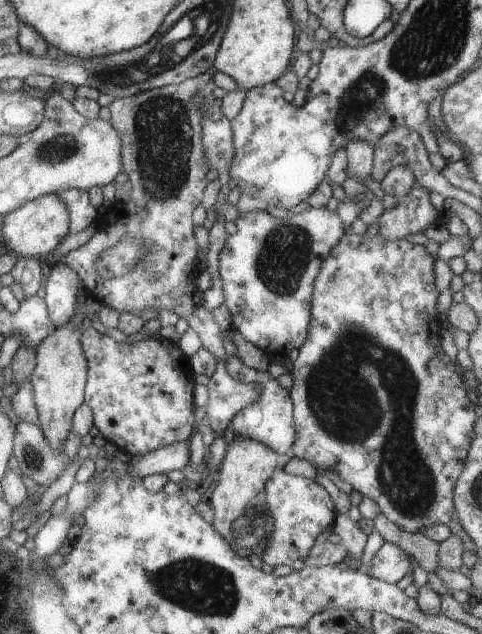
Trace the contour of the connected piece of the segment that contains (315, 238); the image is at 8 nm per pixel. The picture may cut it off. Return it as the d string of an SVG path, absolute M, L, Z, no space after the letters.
M326 206L308 207L283 219L272 217L264 211L238 215L234 222L236 233L227 237L219 252L218 276L223 302L231 316L231 324L246 341L260 348L268 357L280 355L286 358L290 350L299 349L306 340L314 277L318 274L322 259L345 233L345 226L336 211Z

